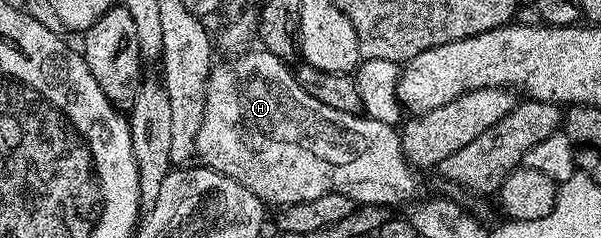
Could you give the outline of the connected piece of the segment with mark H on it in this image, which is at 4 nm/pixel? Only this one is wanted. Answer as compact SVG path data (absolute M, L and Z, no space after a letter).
M264 50L246 51L244 54L238 55L236 58L229 58L226 64L221 64L212 69L209 74L209 80L205 84L205 109L203 110L203 122L199 126L199 134L197 135L197 151L196 155L201 156L200 163L207 168L214 168L219 174L235 178L235 182L239 182L243 186L247 186L247 190L251 190L251 194L258 196L266 206L284 206L286 204L298 204L299 202L311 202L311 198L319 198L323 194L331 194L338 192L344 196L349 196L358 205L362 204L385 204L388 206L396 206L400 200L405 200L417 188L417 180L414 169L403 154L401 146L401 133L394 125L387 122L379 122L378 120L370 120L361 114L352 112L340 112L340 110L331 110L331 106L323 106L323 102L319 102L316 98L311 98L303 90L303 86L299 86L296 75L289 72L290 65L286 61L280 60L275 54Z

